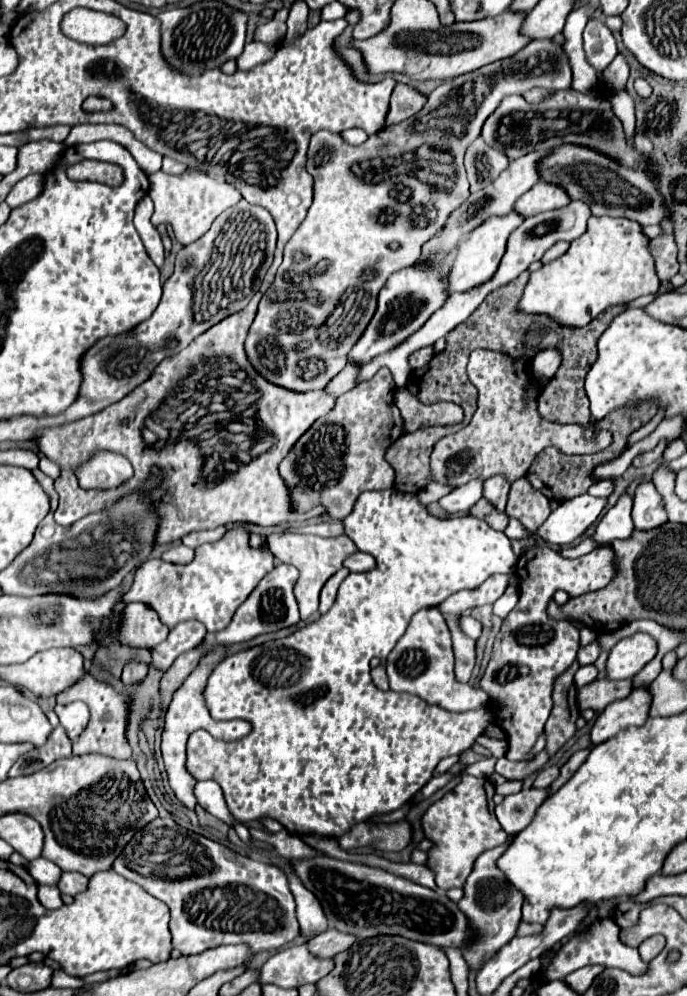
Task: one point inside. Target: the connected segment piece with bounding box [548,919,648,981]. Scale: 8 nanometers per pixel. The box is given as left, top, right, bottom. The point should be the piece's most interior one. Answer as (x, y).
(601, 944)

